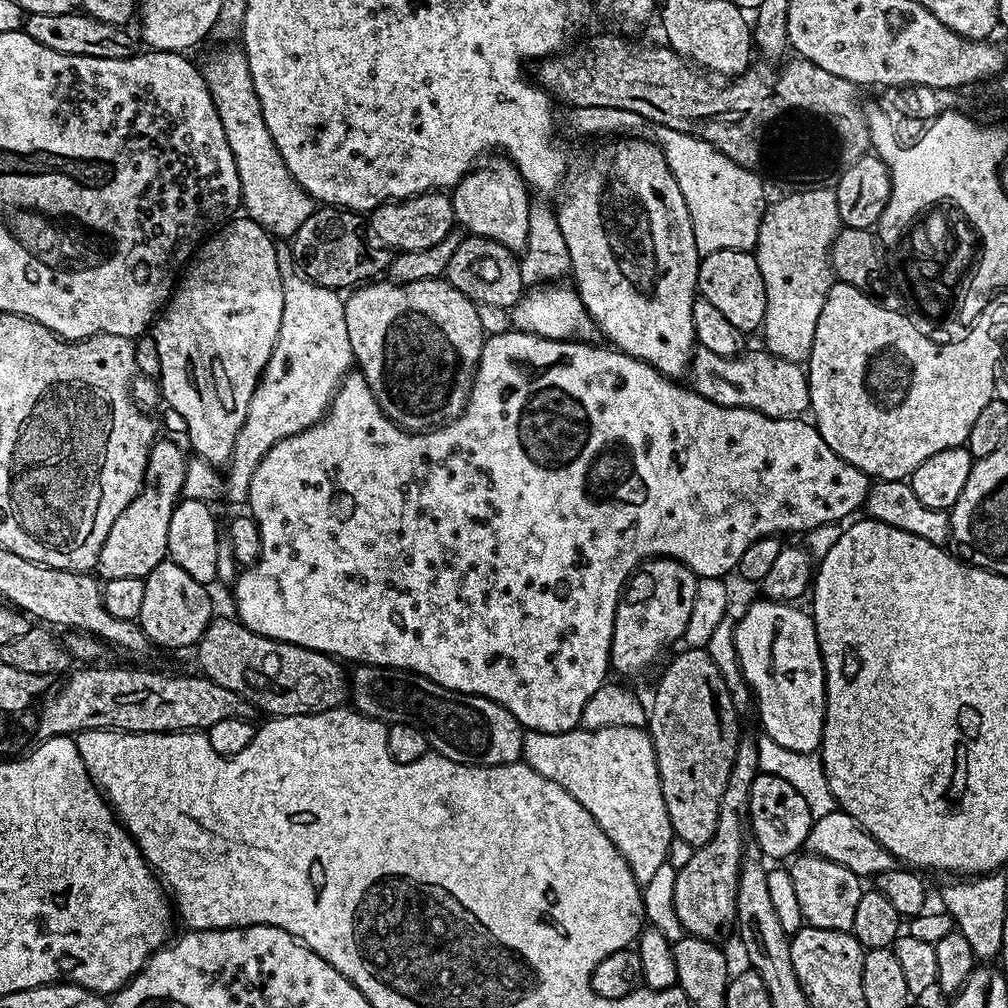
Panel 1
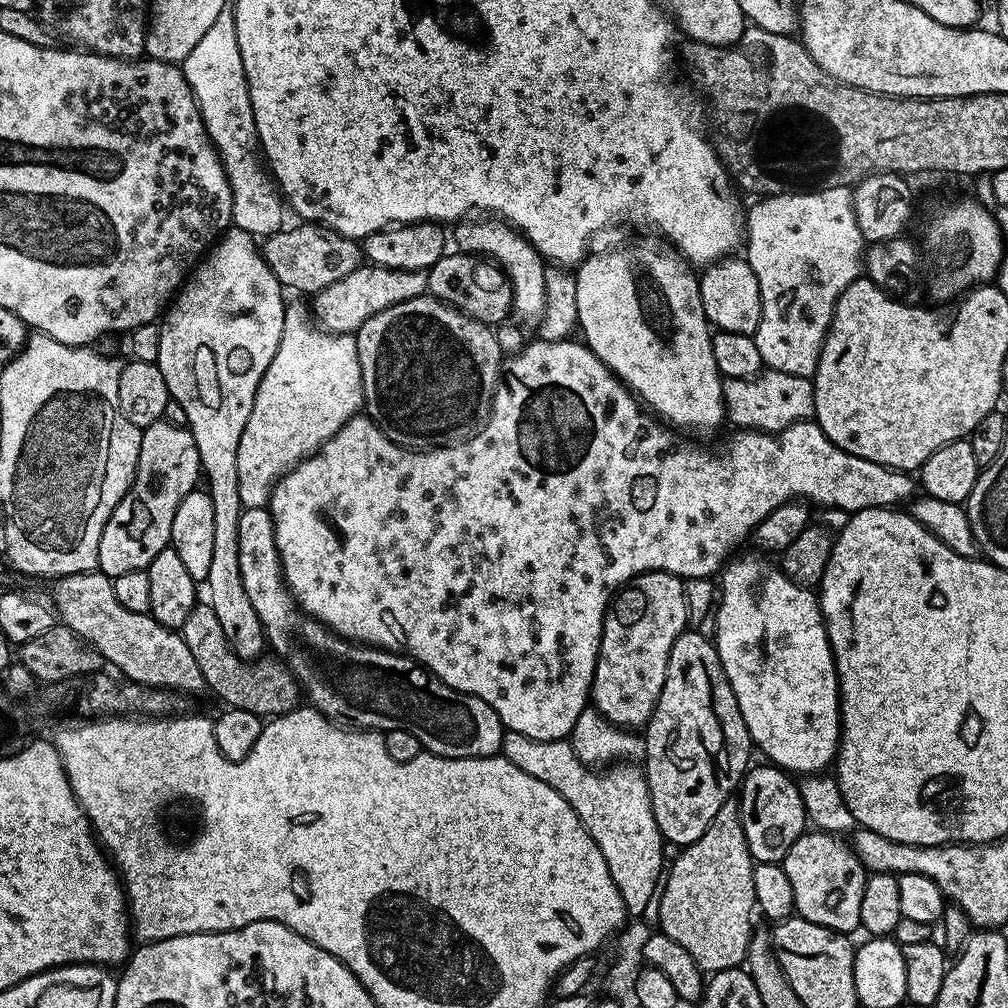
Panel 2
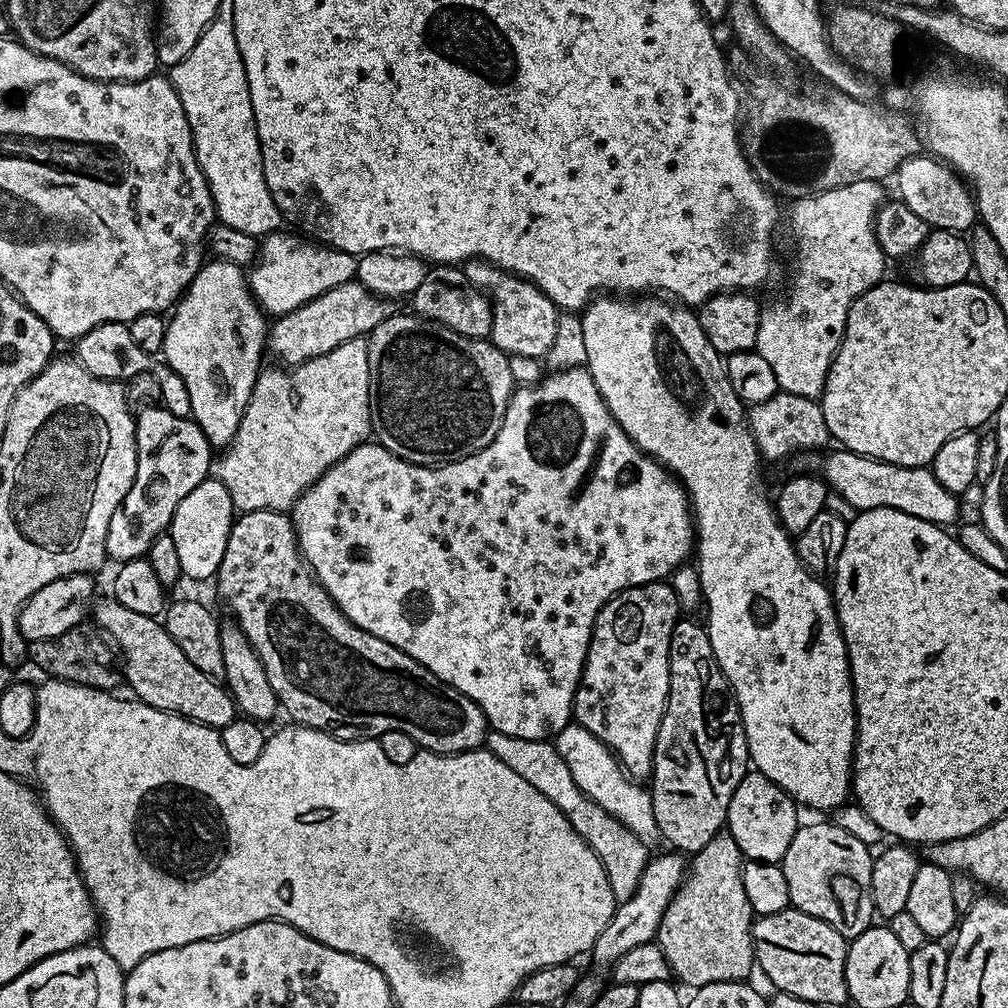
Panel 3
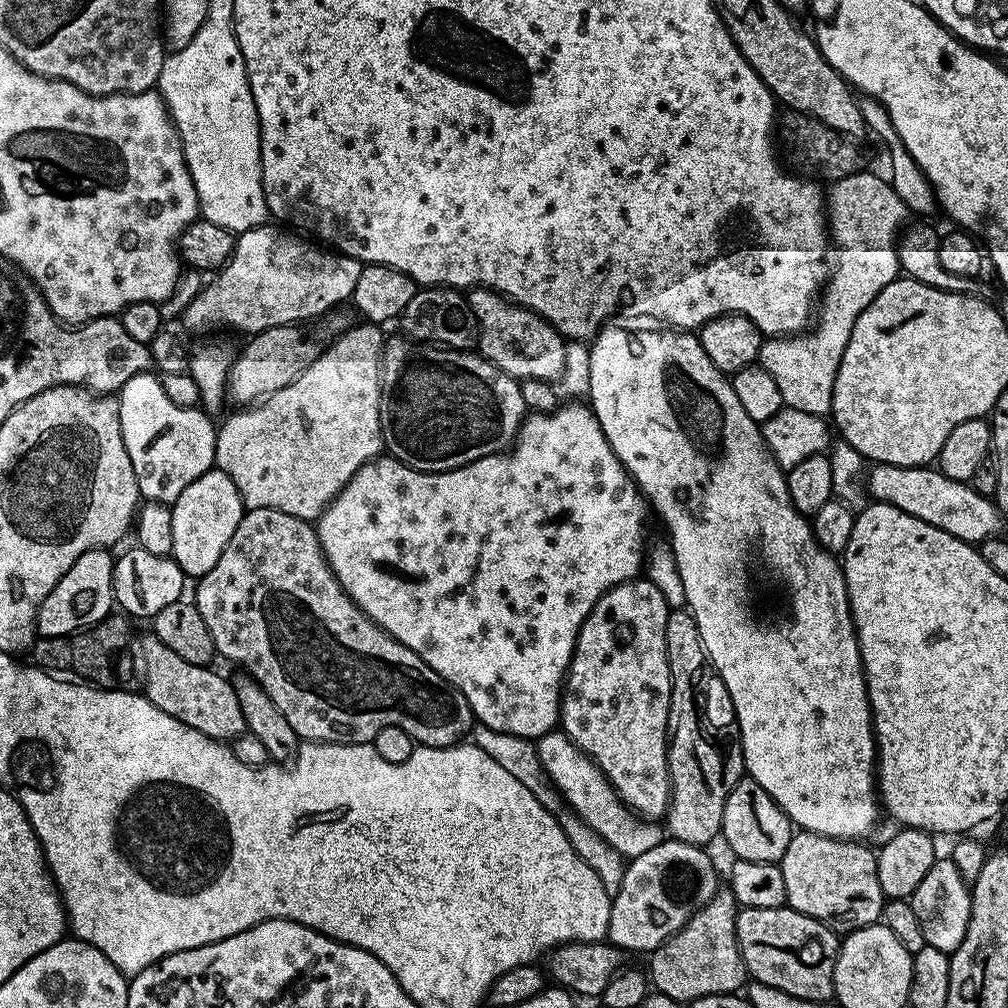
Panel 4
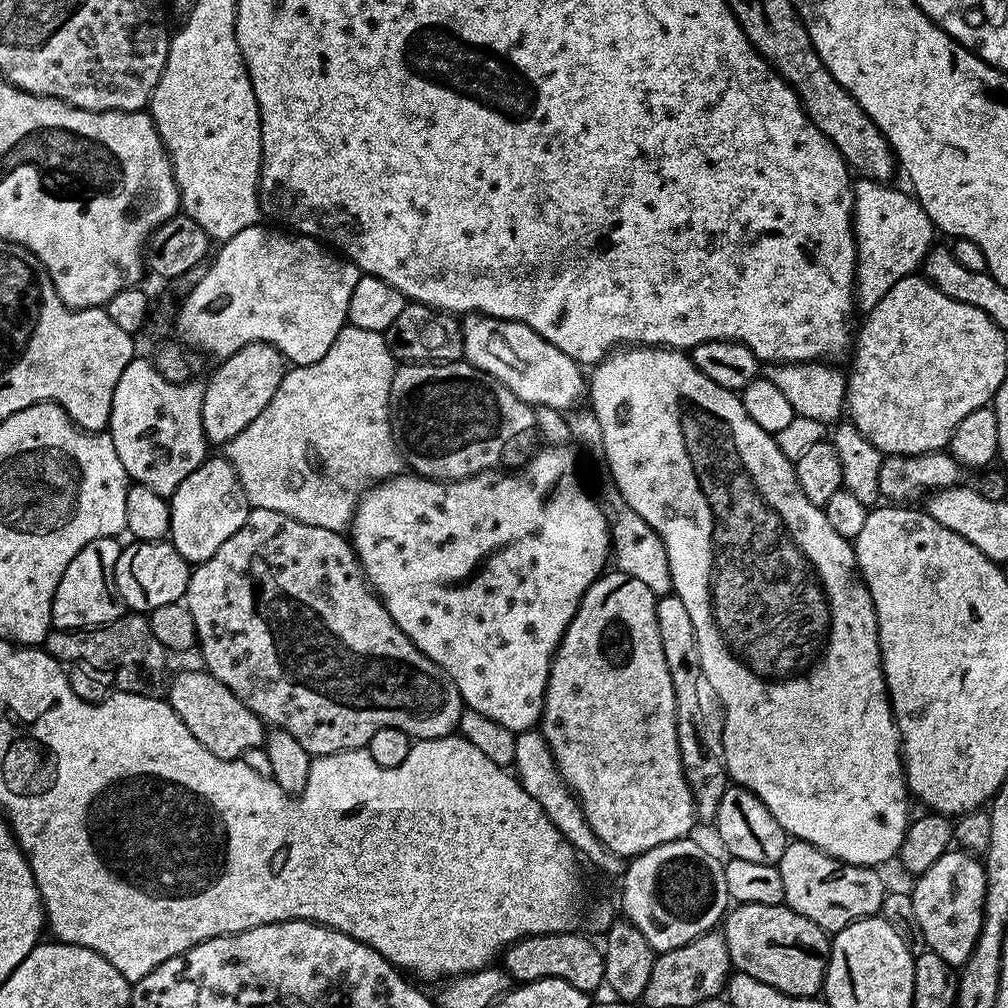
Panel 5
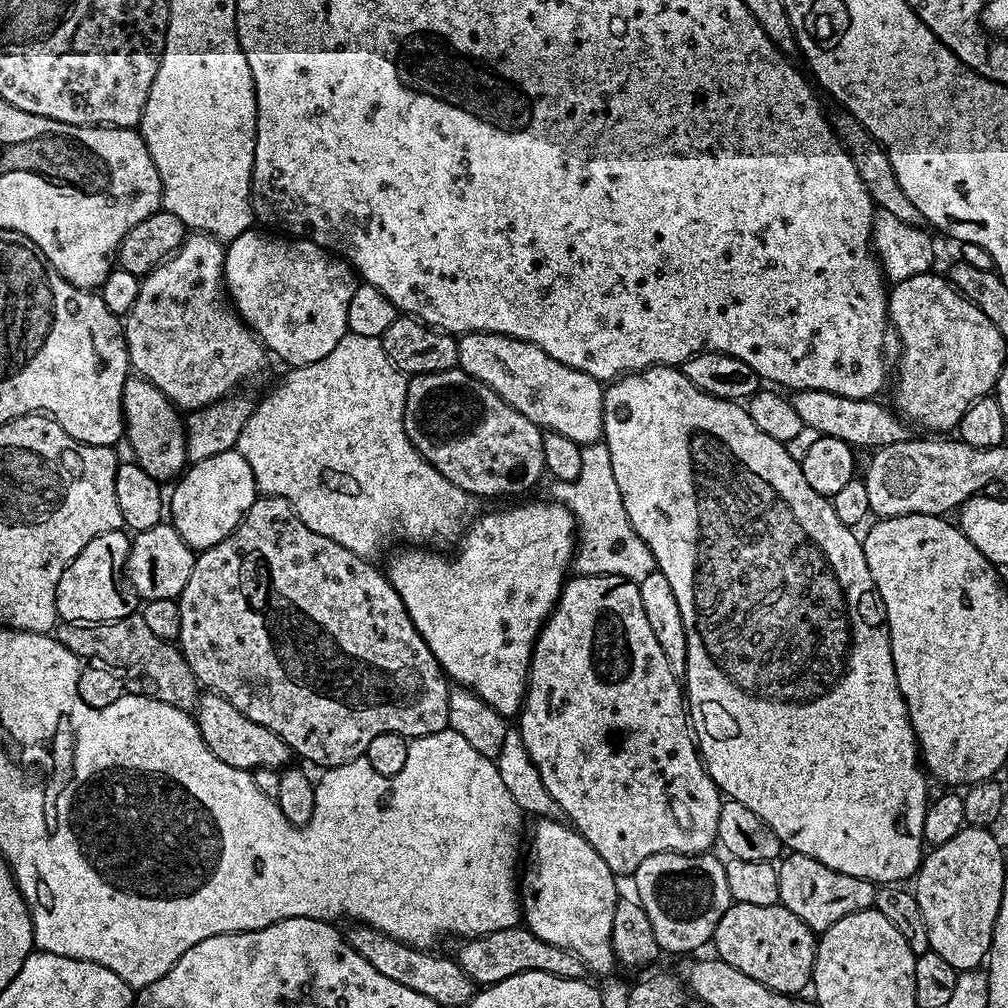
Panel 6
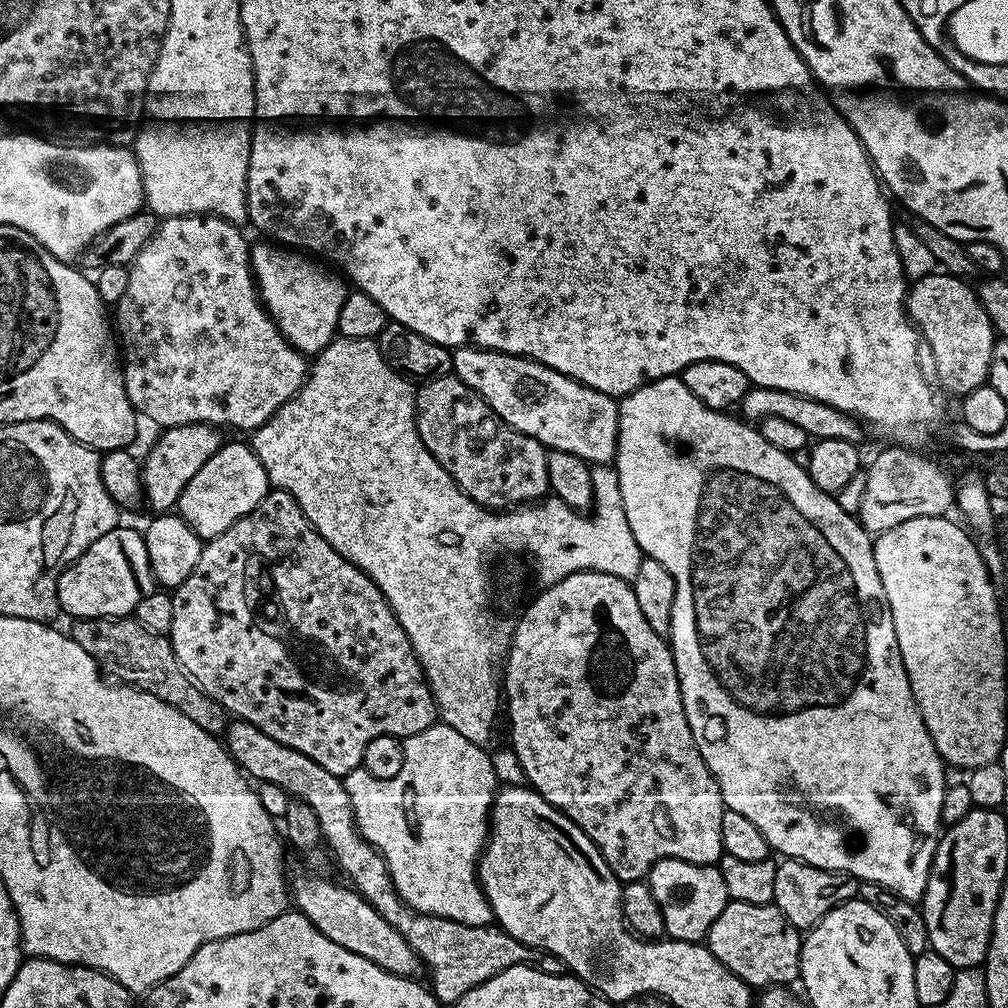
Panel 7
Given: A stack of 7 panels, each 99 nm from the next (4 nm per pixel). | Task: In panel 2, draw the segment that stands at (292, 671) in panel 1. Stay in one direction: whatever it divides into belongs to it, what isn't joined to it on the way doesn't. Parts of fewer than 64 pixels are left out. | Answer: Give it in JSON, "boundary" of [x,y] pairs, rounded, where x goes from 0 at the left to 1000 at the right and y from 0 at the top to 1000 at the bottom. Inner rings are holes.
{"boundary":[[[195,597],[192,605],[188,605],[188,613],[185,613],[177,626],[183,632],[192,657],[196,657],[196,665],[200,665],[205,686],[223,694],[221,697],[225,701],[248,704],[260,712],[279,710],[299,701],[300,684],[287,663],[274,653],[259,653],[253,657],[236,653],[226,643],[224,629],[220,629],[216,609],[212,609],[209,599]]]}

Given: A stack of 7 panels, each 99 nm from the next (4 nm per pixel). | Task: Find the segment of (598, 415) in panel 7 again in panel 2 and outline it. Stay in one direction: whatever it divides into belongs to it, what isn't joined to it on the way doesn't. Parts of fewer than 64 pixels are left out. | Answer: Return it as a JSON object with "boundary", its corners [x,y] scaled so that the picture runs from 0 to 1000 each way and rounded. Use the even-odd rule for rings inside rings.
{"boundary":[[[464,216],[453,221],[451,245],[457,250],[479,254],[499,266],[508,281],[508,308],[520,317],[532,319],[542,304],[542,259],[524,235],[495,216]]]}

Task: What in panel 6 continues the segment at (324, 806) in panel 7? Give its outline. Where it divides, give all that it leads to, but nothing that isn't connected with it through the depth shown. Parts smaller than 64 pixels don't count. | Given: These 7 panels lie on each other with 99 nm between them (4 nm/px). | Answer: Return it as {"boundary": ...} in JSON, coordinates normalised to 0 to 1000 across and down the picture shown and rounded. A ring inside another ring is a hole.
{"boundary":[[[203,686],[195,693],[192,713],[204,740],[208,740],[210,747],[220,752],[224,760],[247,764],[251,762],[278,764],[289,755],[286,753],[291,753],[290,743],[284,740],[284,736],[280,736],[280,732],[276,732],[276,728],[272,728],[272,724],[264,724],[264,720],[248,716],[248,712],[244,712],[240,704],[232,704],[232,700],[228,700],[228,696],[224,696],[224,692],[220,692],[215,687]],[[523,919],[490,923],[481,929],[461,932],[457,937],[460,938],[450,944],[450,951],[456,957],[456,961],[474,978],[493,976],[519,964],[541,964],[566,972],[577,972],[581,968],[579,956],[568,944],[558,942],[558,938],[550,938],[534,931]]]}

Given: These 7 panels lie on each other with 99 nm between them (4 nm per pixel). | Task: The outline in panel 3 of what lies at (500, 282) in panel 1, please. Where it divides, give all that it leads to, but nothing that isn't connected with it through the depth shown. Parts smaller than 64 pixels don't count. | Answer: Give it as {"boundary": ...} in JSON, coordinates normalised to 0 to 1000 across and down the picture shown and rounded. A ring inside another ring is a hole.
{"boundary":[[[438,262],[426,265],[419,284],[407,296],[408,309],[420,317],[430,317],[462,335],[479,337],[488,332],[488,303],[462,276],[459,265]]]}

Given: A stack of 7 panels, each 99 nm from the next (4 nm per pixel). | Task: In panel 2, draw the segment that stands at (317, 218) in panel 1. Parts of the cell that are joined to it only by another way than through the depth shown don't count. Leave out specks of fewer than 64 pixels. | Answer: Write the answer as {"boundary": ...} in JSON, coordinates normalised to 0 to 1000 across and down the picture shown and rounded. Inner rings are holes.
{"boundary":[[[298,220],[295,223],[295,226],[283,225],[260,238],[264,264],[268,264],[283,287],[313,292],[327,284],[327,280],[335,280],[335,276],[343,276],[343,272],[351,272],[351,268],[358,265],[359,246],[354,239],[327,228],[321,222]]]}

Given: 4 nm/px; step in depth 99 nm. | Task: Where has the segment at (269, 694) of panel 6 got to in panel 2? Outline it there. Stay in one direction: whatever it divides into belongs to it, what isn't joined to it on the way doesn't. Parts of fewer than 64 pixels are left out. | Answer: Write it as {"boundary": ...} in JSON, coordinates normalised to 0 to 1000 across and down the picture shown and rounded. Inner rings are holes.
{"boundary":[[[265,503],[243,504],[236,514],[236,562],[240,564],[240,581],[244,581],[244,593],[262,622],[262,633],[267,644],[287,663],[299,681],[301,689],[309,701],[313,702],[324,714],[334,720],[354,724],[372,724],[378,728],[387,724],[407,724],[415,732],[422,747],[442,752],[478,752],[491,750],[500,740],[500,717],[478,692],[442,681],[424,663],[395,647],[382,647],[364,639],[343,635],[329,627],[318,615],[311,615],[295,599],[282,577],[276,542],[272,534],[270,509]]]}

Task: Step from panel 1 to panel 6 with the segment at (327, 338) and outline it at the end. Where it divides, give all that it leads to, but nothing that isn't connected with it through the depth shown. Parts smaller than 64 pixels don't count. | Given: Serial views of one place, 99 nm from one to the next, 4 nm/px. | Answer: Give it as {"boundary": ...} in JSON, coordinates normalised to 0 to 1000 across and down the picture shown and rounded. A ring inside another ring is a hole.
{"boundary":[[[345,329],[323,354],[307,362],[291,364],[286,370],[287,373],[259,401],[255,400],[251,404],[244,423],[240,423],[240,431],[233,442],[233,447],[238,448],[240,454],[244,454],[244,458],[248,458],[248,466],[252,466],[252,478],[261,491],[284,494],[294,503],[296,514],[300,514],[300,518],[304,518],[304,522],[308,522],[312,530],[319,530],[335,538],[335,542],[343,542],[343,546],[362,554],[372,553],[372,548],[380,542],[381,536],[387,535],[388,532],[402,532],[405,535],[402,537],[406,541],[428,542],[433,546],[440,546],[443,540],[451,541],[459,533],[473,515],[473,497],[454,482],[450,482],[438,470],[435,470],[435,466],[431,466],[431,462],[427,462],[427,458],[423,458],[423,454],[419,454],[419,450],[415,450],[415,446],[407,438],[401,422],[406,374],[393,366],[387,355],[383,355],[378,334]]]}

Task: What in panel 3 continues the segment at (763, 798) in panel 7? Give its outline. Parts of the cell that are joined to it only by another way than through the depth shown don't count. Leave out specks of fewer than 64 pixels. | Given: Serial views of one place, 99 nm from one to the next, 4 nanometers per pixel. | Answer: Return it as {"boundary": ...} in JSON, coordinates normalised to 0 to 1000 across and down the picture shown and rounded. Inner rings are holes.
{"boundary":[[[591,296],[578,307],[575,317],[581,339],[581,364],[613,423],[617,423],[617,427],[631,439],[636,448],[662,464],[679,481],[683,490],[688,513],[688,563],[696,579],[697,602],[702,602],[700,622],[710,655],[708,659],[710,663],[714,662],[718,666],[718,671],[730,689],[730,698],[734,701],[734,714],[738,717],[738,734],[742,737],[742,750],[746,753],[745,761],[781,786],[791,799],[798,801],[799,798],[802,802],[824,807],[842,793],[846,767],[845,751],[849,745],[849,701],[845,666],[837,630],[829,612],[829,596],[825,593],[825,584],[814,572],[807,571],[799,563],[790,549],[787,533],[774,521],[767,493],[764,488],[762,492],[761,486],[758,485],[758,472],[754,469],[756,453],[742,422],[740,402],[734,398],[732,391],[728,391],[719,354],[710,349],[708,343],[704,343],[704,335],[700,335],[700,327],[696,327],[693,313],[686,305],[676,304],[659,296],[643,297],[647,296]]]}

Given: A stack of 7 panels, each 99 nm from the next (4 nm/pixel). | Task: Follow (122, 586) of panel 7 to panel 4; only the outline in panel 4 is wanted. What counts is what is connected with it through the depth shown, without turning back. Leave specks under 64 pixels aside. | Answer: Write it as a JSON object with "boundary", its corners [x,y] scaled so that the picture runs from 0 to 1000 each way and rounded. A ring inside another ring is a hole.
{"boundary":[[[90,544],[46,589],[42,601],[36,610],[36,626],[40,631],[67,631],[70,627],[78,627],[80,623],[90,623],[101,616],[112,606],[111,564],[113,552],[106,544]]]}

